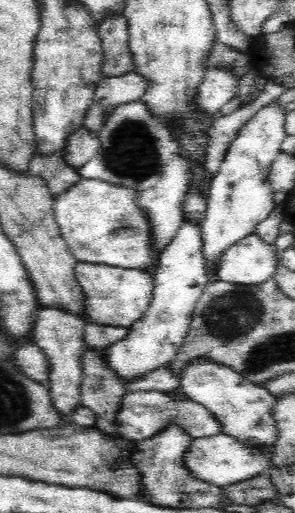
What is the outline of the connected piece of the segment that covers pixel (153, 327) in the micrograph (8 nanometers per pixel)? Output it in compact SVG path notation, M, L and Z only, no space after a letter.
M183 223L165 247L160 263L155 268L156 287L146 315L132 325L132 333L126 339L100 351L99 359L103 367L110 371L125 389L134 383L143 382L148 375L156 373L162 367L167 367L183 344L195 305L207 286L200 248L199 227Z

